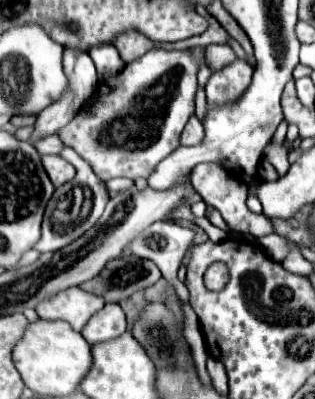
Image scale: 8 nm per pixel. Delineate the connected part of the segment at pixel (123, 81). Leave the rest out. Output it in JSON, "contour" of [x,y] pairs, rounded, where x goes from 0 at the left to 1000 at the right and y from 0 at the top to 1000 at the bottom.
{"contour":[[[476,125],[457,140],[406,155],[394,175],[305,221],[305,256],[279,276],[254,276],[216,316],[184,326],[190,351],[235,371],[298,426],[298,436],[324,451],[349,451],[368,441],[406,446],[470,446],[470,436],[495,421],[508,401],[521,401],[546,376],[571,366],[565,346],[616,281],[616,236],[622,236],[622,185],[629,155],[610,145],[597,125]]]}

